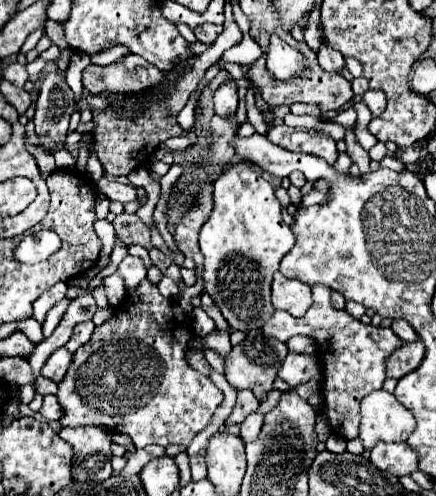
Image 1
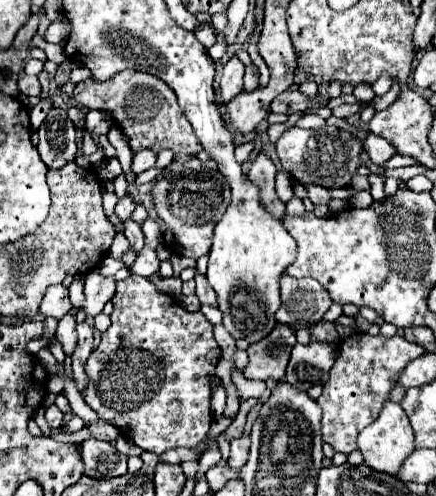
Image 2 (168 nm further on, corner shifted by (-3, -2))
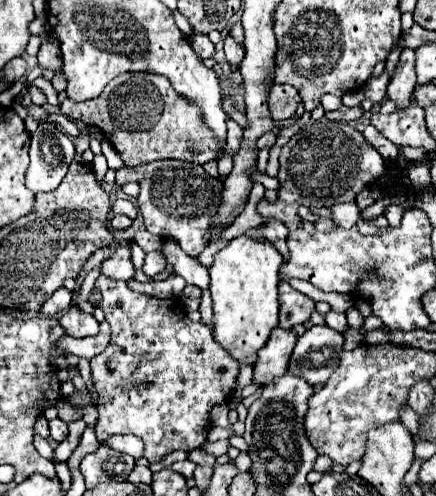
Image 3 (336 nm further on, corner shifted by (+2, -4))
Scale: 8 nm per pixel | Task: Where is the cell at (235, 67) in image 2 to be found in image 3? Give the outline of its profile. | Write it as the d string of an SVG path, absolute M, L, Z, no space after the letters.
M230 35L224 39L224 53L226 53L226 61L230 65L238 65L244 59L244 47L238 45Z

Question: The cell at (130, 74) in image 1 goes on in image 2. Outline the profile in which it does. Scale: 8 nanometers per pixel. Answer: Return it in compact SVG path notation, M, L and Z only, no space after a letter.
M121 71L111 77L107 83L97 85L95 81L81 81L73 89L73 99L85 109L109 111L115 125L129 139L131 151L151 149L159 153L163 149L171 149L175 155L197 155L203 147L197 141L197 135L181 111L173 89L155 75L147 75L143 71Z

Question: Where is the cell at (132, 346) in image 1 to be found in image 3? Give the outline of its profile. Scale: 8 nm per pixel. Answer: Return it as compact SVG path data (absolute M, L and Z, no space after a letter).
M100 277L96 285L102 291L100 307L104 309L106 321L110 323L110 345L90 361L92 383L98 395L98 423L96 435L104 443L108 435L136 435L144 441L144 457L150 463L162 461L172 451L194 451L198 449L210 431L210 409L228 401L236 387L238 361L232 359L214 339L212 331L202 321L188 319L184 305L178 297L158 299L128 289L124 281Z

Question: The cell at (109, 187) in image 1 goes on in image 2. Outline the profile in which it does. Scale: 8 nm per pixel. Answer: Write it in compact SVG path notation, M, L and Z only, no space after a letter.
M123 197L119 199L117 207L115 207L115 215L121 219L121 221L127 221L131 219L131 213L135 211L135 201L131 197Z

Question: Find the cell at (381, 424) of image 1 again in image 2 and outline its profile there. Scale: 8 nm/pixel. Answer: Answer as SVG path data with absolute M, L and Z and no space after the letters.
M387 401L385 403L385 411L381 411L381 415L377 417L377 421L373 421L369 427L365 427L359 433L357 439L359 451L365 457L365 465L379 471L379 473L387 473L387 475L397 475L403 465L403 461L415 451L415 435L413 435L413 427L409 425L409 419L405 417L405 411L401 409L399 403Z

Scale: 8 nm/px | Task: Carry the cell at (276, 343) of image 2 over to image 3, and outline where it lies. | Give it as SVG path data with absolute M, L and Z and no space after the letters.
M276 327L270 333L268 343L256 353L256 363L254 363L254 383L268 385L276 375L284 375L288 367L290 353L296 345L296 333L294 331L284 331Z

